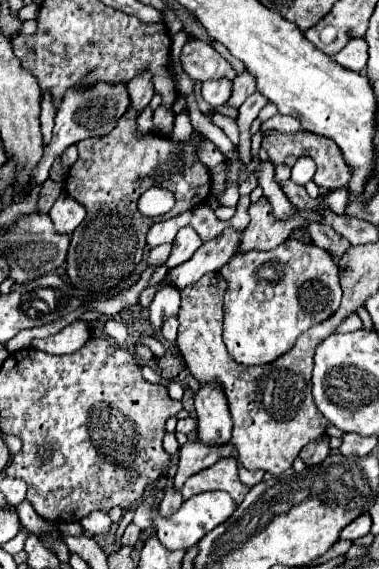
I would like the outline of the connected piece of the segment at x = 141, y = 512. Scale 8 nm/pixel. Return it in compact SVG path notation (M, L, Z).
M173 465L167 471L166 475L162 475L155 484L153 494L150 494L134 512L134 524L138 524L142 530L148 528L148 520L154 520L154 530L158 532L158 540L168 548L168 550L190 550L204 534L208 534L210 530L214 530L218 524L226 522L232 512L236 510L236 500L232 500L230 494L224 494L222 490L218 492L204 492L204 494L196 494L192 496L188 502L184 502L180 506L180 510L172 516L172 518L160 518L159 510L153 509L153 504L156 498L156 492L167 485L169 477L174 477L177 472L177 465Z

